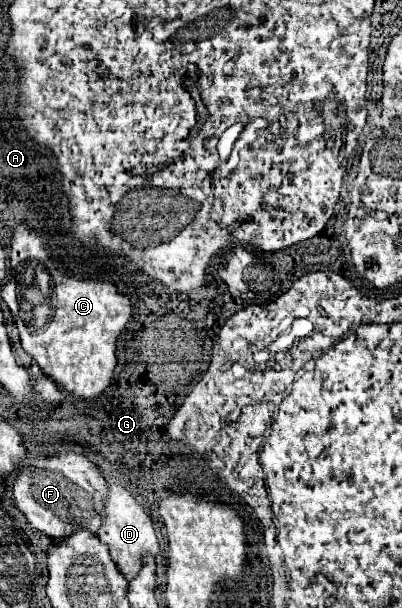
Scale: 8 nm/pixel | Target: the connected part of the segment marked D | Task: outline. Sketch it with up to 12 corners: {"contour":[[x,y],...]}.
{"contour":[[103,469],[109,487],[97,537],[127,579],[159,551],[153,521]]}

